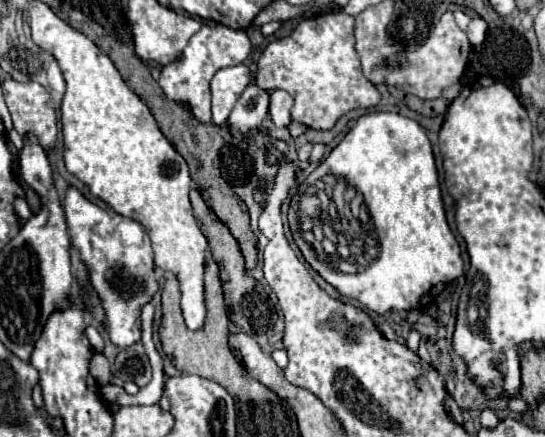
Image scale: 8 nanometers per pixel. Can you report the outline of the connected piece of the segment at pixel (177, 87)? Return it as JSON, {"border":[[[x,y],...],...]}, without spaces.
{"border":[[[203,25],[191,39],[189,45],[183,49],[181,57],[169,65],[161,67],[159,75],[159,87],[163,93],[187,105],[191,113],[201,121],[201,123],[211,123],[211,79],[213,75],[231,65],[243,63],[251,53],[251,41],[243,29],[231,29],[227,25]]]}

